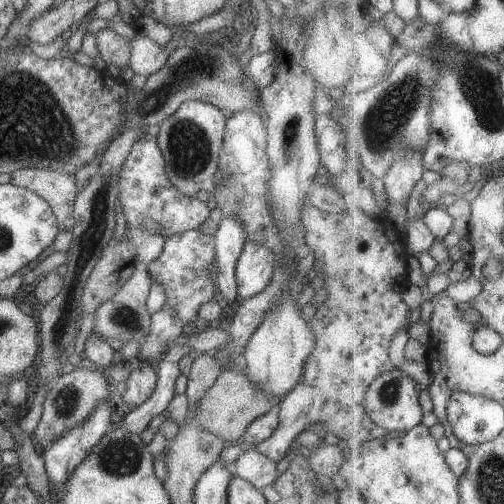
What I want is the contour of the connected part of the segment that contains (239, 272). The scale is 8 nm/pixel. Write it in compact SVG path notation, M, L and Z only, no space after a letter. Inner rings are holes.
M248 241L235 268L240 301L262 292L271 281L274 267L274 253L266 245Z

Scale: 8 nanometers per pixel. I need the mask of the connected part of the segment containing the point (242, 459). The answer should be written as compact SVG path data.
M251 446L242 451L234 460L232 469L235 476L247 480L257 489L262 490L270 486L281 475L276 465L277 462L262 454L256 446Z

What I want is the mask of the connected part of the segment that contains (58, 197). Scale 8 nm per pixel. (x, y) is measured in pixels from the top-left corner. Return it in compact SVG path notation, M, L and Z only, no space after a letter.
M22 169L11 172L11 183L41 196L54 211L60 232L56 235L54 250L68 253L73 242L75 200L79 192L74 175L52 169Z

